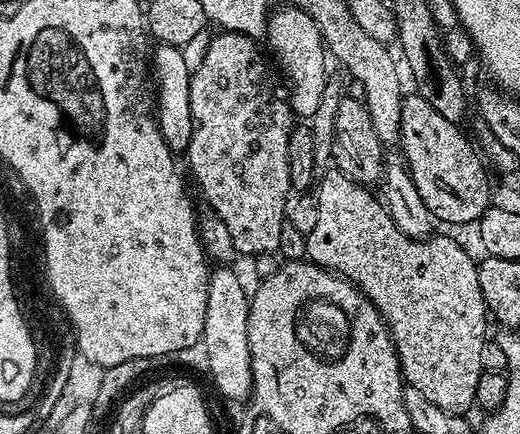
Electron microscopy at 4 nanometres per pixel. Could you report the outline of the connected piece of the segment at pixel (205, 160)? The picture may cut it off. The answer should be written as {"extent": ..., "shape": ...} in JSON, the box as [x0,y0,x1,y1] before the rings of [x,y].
{"extent":[187,32,295,257],"shape":[[[218,32],[218,37],[213,37],[209,41],[209,46],[205,49],[205,54],[201,57],[201,62],[195,65],[189,79],[189,95],[191,97],[191,119],[193,120],[193,130],[191,131],[191,143],[187,150],[189,157],[189,169],[193,172],[193,177],[197,180],[197,185],[201,188],[201,193],[205,196],[205,201],[210,205],[212,216],[217,217],[227,227],[227,232],[231,237],[234,251],[242,257],[257,257],[260,253],[276,254],[280,247],[279,233],[280,225],[287,220],[285,213],[285,200],[291,196],[289,188],[289,172],[287,171],[287,143],[289,135],[295,127],[295,114],[290,109],[290,102],[283,99],[280,101],[275,94],[269,90],[269,85],[265,82],[265,61],[261,58],[261,53],[257,50],[258,42],[254,38],[236,32]]]}

